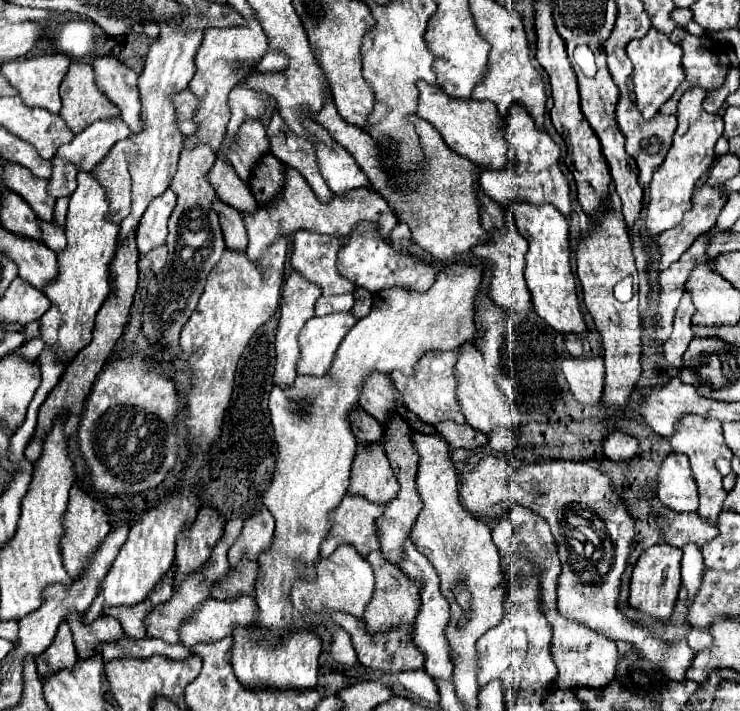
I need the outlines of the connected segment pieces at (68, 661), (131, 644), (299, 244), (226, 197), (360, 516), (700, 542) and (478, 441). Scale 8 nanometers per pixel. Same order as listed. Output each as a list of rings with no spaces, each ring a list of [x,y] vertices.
[[[64,622],[64,626],[60,626],[56,634],[56,642],[52,642],[52,646],[36,660],[38,674],[40,678],[50,678],[60,670],[74,668],[76,662],[78,662],[78,654],[72,640],[72,632],[68,628],[68,622]]]
[[[124,636],[120,642],[112,642],[112,644],[104,644],[98,648],[104,662],[112,662],[112,660],[122,660],[122,658],[138,658],[138,660],[148,660],[152,656],[164,656],[170,660],[186,660],[190,656],[194,656],[194,652],[186,646],[172,646],[164,640],[158,638],[144,638],[144,640],[130,640],[128,636]]]
[[[300,230],[294,234],[294,252],[292,252],[292,268],[300,272],[304,278],[322,288],[324,296],[330,294],[346,294],[352,292],[354,286],[348,282],[336,268],[338,250],[346,238],[312,234]]]
[[[216,160],[216,166],[208,172],[208,180],[216,188],[216,194],[224,204],[246,214],[254,214],[258,210],[258,204],[250,188],[244,186],[240,178],[236,178],[236,172],[232,170],[232,166],[224,166],[220,160]]]
[[[346,496],[336,508],[336,514],[332,514],[332,534],[320,550],[322,558],[332,556],[332,552],[342,544],[354,546],[360,556],[368,556],[372,550],[380,550],[374,520],[380,518],[382,510],[384,506],[372,504],[366,498]]]
[[[658,498],[652,500],[652,508],[662,516],[662,520],[658,522],[660,538],[674,548],[684,548],[686,544],[704,548],[718,536],[718,528],[708,522],[700,522],[698,514],[672,514],[672,510],[662,506]]]
[[[446,420],[446,422],[438,422],[434,428],[448,442],[450,450],[456,450],[456,448],[476,450],[480,446],[486,446],[486,442],[488,442],[486,434],[472,430],[472,426],[468,426],[468,424],[456,424],[452,420]]]

